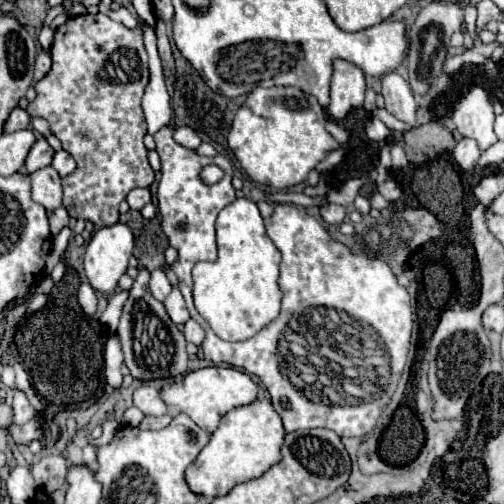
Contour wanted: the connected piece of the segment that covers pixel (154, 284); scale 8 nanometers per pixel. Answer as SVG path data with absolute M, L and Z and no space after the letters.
M153 270L153 272L151 272L149 288L151 288L151 294L153 294L159 302L163 302L163 300L169 296L171 284L169 284L169 280L167 280L167 276L165 276L163 270Z

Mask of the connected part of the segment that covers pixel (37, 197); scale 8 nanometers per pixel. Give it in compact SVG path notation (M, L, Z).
M53 166L41 168L39 172L31 174L31 188L33 200L41 204L45 210L57 210L61 206L61 178Z

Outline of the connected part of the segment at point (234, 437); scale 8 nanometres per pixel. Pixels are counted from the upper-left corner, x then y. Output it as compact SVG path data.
M255 400L253 404L235 408L221 418L219 428L211 434L209 444L199 452L195 462L187 468L185 480L191 492L217 498L225 496L235 484L255 480L281 460L281 444L285 430L279 414L273 410L269 400Z

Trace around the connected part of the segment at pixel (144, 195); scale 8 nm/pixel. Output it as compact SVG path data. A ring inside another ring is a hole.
M135 188L127 194L127 202L131 206L131 210L141 210L145 204L151 202L151 194L149 188Z

